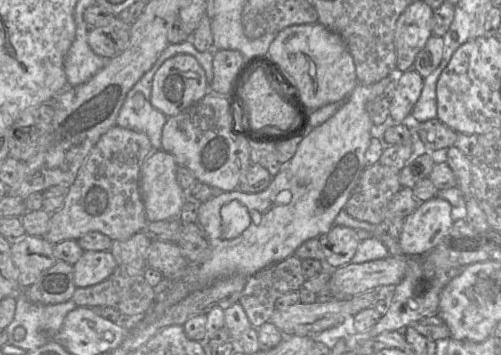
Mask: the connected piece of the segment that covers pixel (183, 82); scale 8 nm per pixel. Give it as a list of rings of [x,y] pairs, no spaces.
[[[177,54],[167,59],[152,81],[151,105],[167,117],[175,116],[199,102],[209,92],[204,69],[190,54]]]

